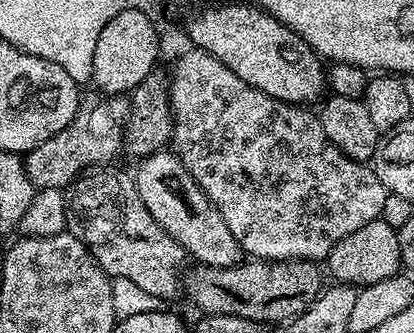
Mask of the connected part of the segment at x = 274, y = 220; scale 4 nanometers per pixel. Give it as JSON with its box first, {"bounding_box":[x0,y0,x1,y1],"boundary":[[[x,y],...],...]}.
{"bounding_box":[170,51,388,262],"boundary":[[[191,51],[182,53],[170,68],[172,134],[178,134],[178,122],[182,130],[182,144],[178,140],[170,144],[173,149],[182,146],[181,162],[226,218],[230,234],[238,238],[245,254],[257,260],[324,262],[342,238],[362,230],[366,222],[381,219],[388,189],[368,164],[346,158],[338,146],[328,143],[315,111],[270,98],[253,84],[242,82],[218,57]]]}

